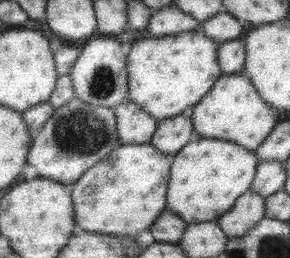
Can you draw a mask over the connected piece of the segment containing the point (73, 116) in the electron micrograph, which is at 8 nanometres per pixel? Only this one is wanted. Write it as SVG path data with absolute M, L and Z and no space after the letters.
M76 97L55 109L53 116L38 131L30 146L27 165L36 168L38 177L64 185L76 183L91 166L121 146L114 110L91 105Z

